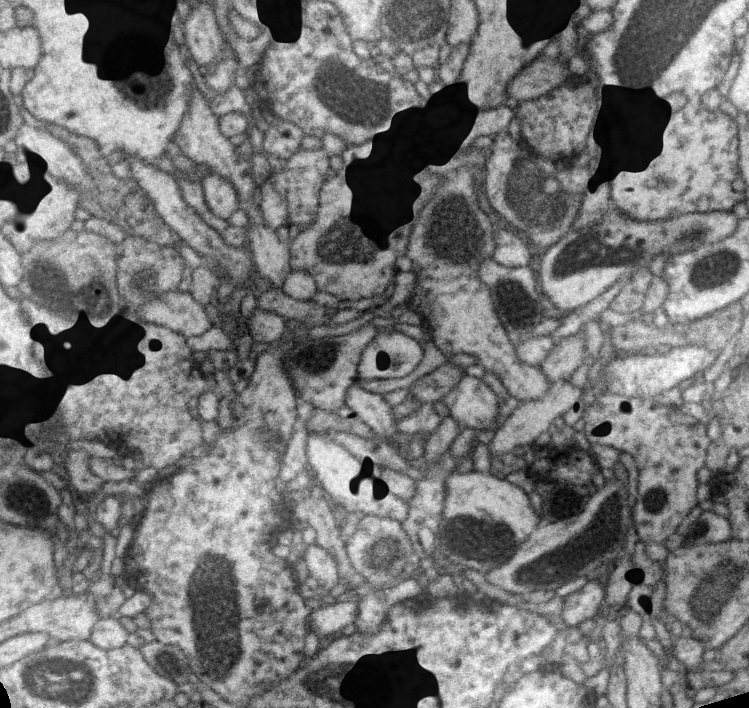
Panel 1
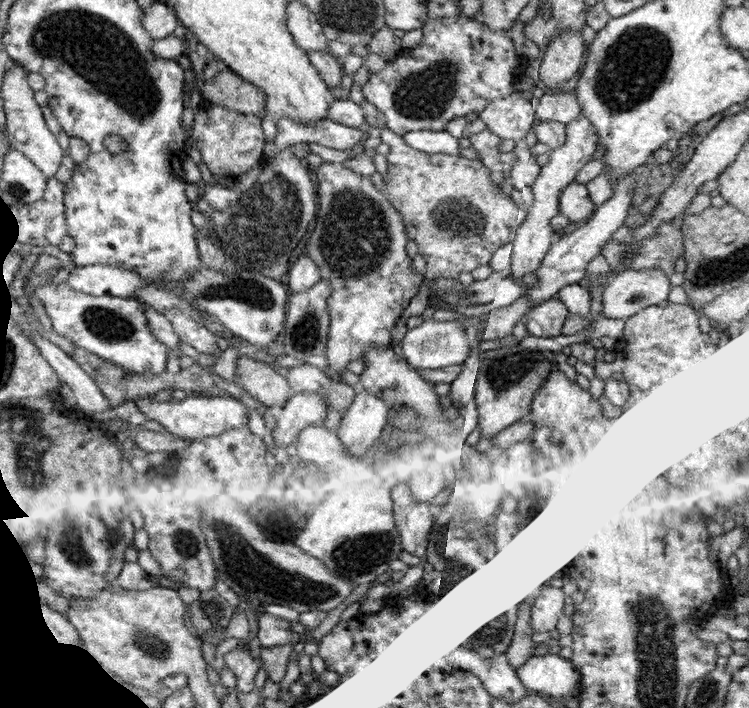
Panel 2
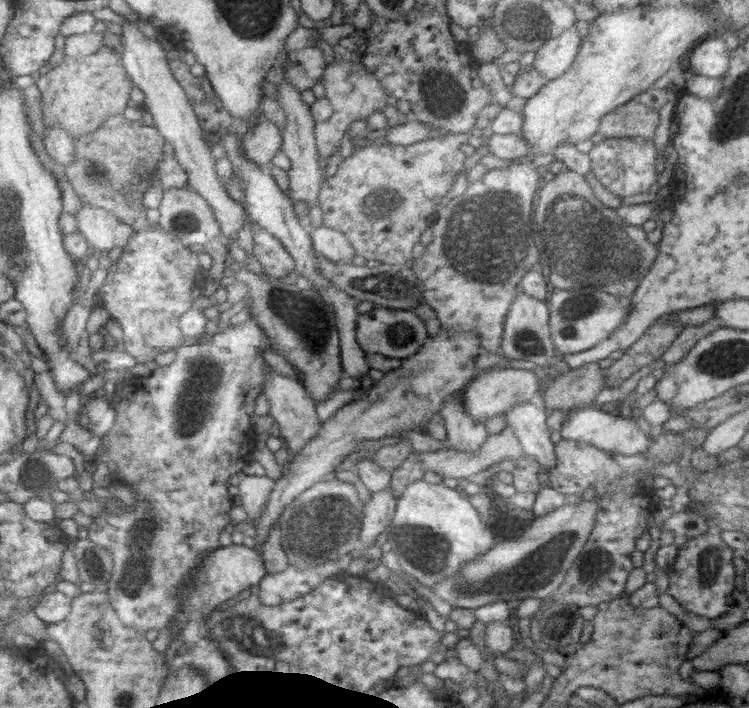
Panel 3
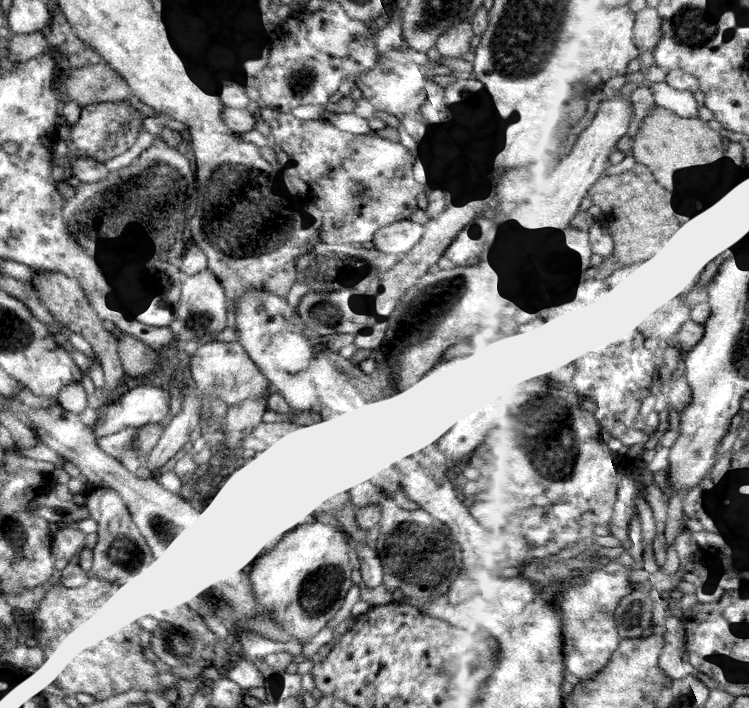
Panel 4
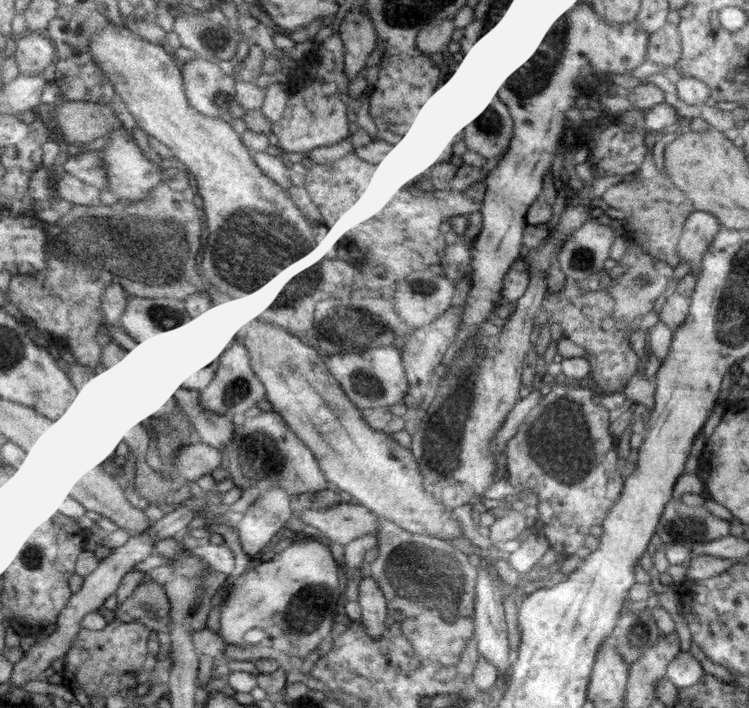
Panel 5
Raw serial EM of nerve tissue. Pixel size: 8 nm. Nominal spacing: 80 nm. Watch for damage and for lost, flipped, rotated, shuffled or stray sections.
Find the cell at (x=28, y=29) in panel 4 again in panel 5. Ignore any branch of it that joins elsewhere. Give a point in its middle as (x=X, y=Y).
(x=35, y=53)

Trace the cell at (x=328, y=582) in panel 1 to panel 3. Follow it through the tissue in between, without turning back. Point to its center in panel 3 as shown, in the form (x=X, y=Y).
(x=255, y=490)

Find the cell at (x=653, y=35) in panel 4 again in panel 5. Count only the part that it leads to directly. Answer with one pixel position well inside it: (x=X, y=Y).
(x=663, y=47)

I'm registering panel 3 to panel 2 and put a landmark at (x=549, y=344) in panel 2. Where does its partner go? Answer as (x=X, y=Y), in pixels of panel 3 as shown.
(x=270, y=285)

